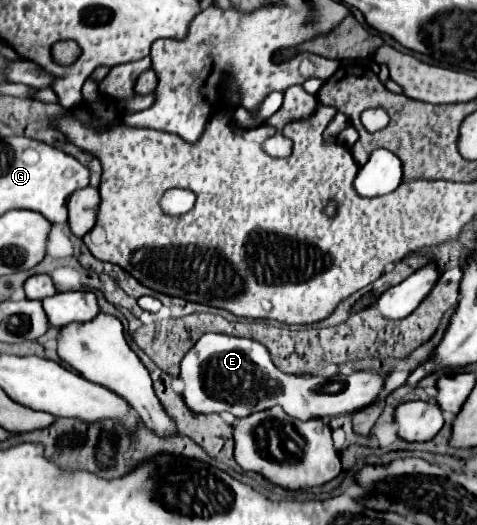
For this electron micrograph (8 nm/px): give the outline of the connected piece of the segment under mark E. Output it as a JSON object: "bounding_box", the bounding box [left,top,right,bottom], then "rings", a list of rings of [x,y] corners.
{"bounding_box":[180,334,386,420],"rings":[[[204,334],[182,358],[180,378],[184,380],[182,398],[198,414],[222,412],[228,410],[236,418],[244,418],[252,412],[266,410],[272,406],[282,406],[286,414],[300,420],[316,416],[336,416],[352,414],[368,404],[372,404],[384,390],[386,374],[356,370],[350,376],[334,374],[330,378],[312,376],[310,394],[302,394],[304,380],[302,376],[292,376],[280,372],[270,352],[264,344],[248,338],[236,338],[228,334]]]}

